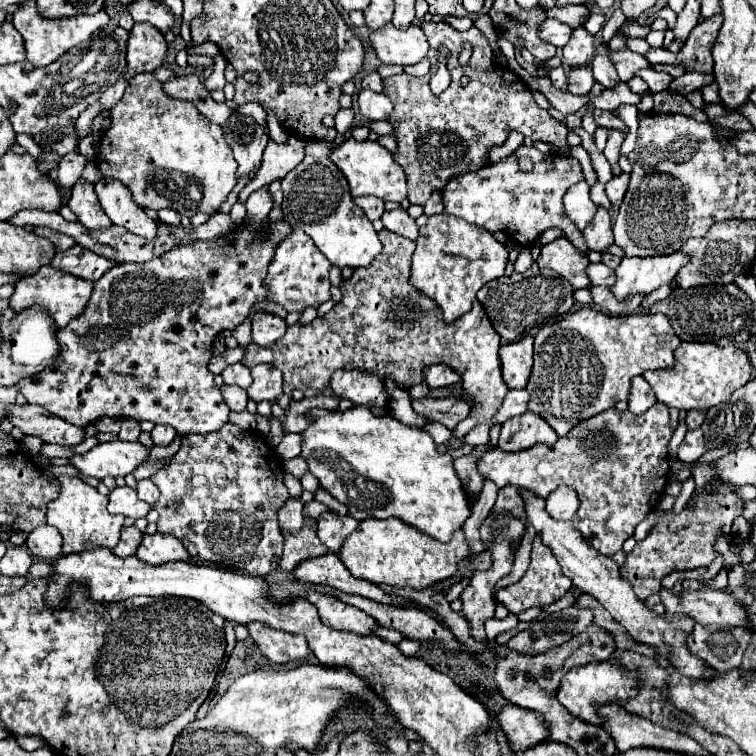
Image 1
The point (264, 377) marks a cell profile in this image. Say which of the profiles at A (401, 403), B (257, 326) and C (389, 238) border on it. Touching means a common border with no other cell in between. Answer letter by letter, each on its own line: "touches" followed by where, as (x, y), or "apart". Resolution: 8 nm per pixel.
A: apart
B: apart
C: touches (274, 368)

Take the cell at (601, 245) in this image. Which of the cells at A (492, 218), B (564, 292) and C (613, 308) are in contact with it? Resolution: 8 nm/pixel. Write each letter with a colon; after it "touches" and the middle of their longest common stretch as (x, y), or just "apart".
A: touches (584, 241)
B: apart
C: apart

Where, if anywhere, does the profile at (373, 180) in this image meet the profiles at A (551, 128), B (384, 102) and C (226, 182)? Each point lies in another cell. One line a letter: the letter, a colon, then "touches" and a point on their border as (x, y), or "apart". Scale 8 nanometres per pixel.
A: touches (404, 173)
B: apart
C: apart

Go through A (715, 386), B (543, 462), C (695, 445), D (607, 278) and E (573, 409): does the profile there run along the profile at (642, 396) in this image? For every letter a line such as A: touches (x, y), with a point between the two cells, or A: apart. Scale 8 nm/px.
A: touches (650, 388)
B: touches (643, 412)
C: apart
D: apart
E: touches (630, 385)

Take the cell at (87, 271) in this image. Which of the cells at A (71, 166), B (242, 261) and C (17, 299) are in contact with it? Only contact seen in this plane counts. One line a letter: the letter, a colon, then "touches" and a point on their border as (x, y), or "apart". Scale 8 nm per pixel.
A: apart
B: touches (105, 272)
C: touches (70, 273)

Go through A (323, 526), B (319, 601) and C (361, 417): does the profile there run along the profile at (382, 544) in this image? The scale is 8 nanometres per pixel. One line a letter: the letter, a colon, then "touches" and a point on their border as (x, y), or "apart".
A: touches (347, 536)
B: apart
C: touches (413, 527)

